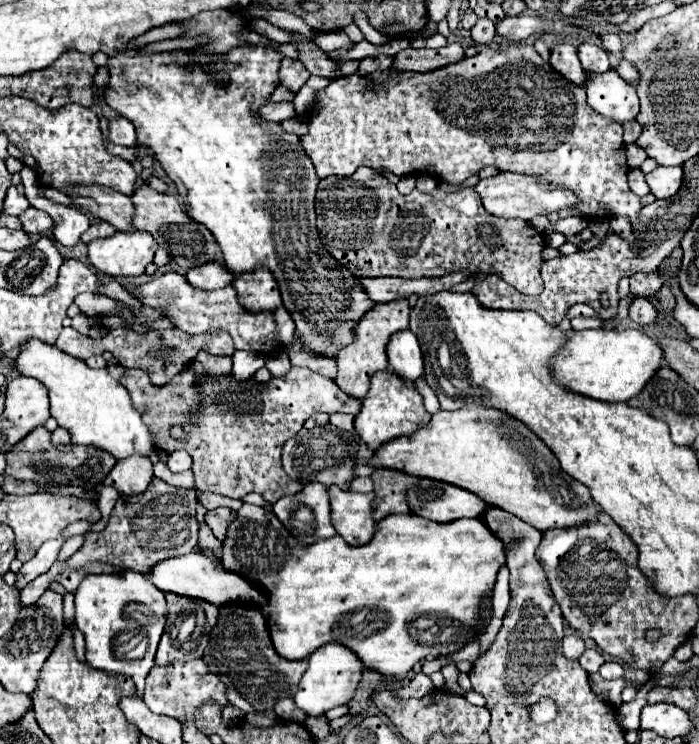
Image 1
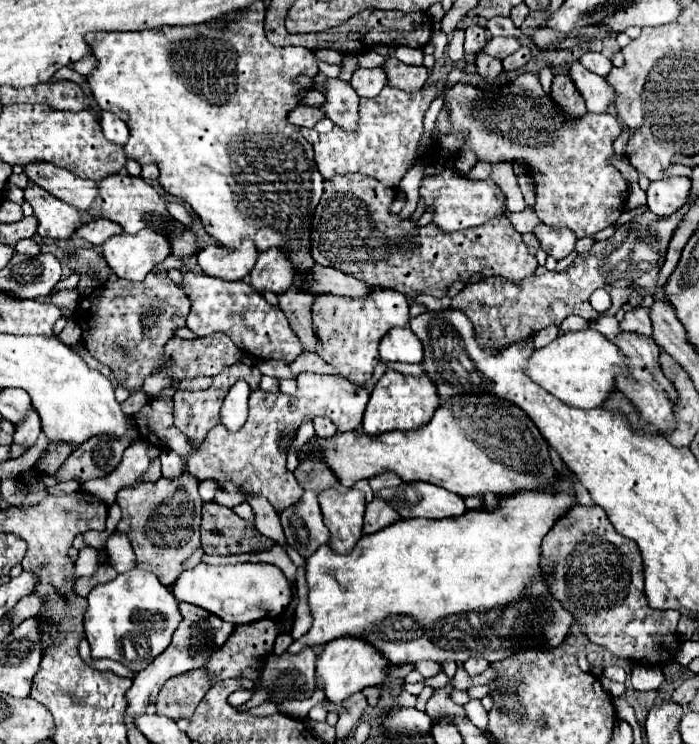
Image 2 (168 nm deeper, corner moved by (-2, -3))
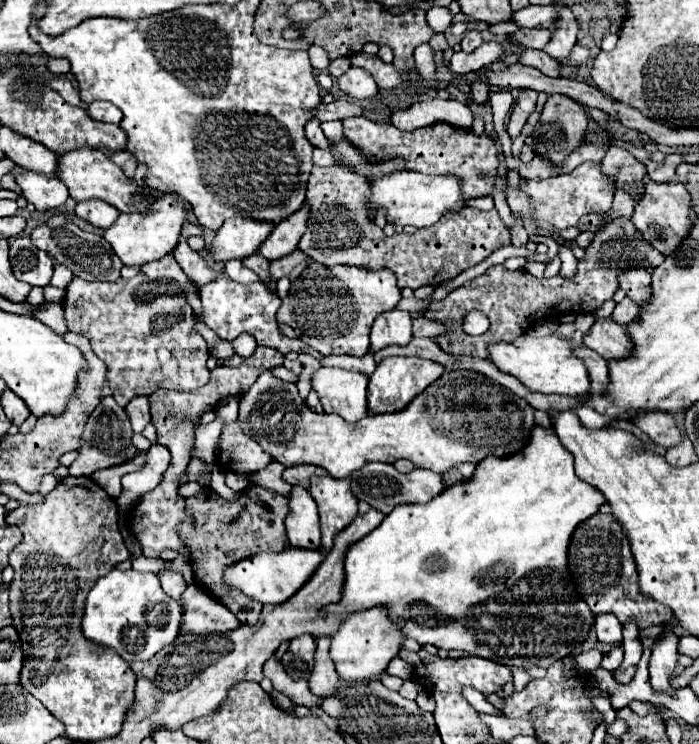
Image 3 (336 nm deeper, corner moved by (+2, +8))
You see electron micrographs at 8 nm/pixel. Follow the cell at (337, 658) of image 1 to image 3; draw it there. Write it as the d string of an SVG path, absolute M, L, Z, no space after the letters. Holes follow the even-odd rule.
M375 606L363 612L353 612L341 624L339 632L331 638L331 658L335 662L337 674L347 680L371 680L385 672L387 664L397 656L399 648L405 642L405 632L397 628L389 616L385 606Z

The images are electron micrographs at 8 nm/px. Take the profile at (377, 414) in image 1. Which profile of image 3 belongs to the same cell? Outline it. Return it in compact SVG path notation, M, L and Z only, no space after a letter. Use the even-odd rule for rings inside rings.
M389 356L381 360L375 372L369 376L367 402L369 414L385 414L403 410L419 392L423 392L429 384L433 384L443 374L443 366L431 360L423 360L417 356Z

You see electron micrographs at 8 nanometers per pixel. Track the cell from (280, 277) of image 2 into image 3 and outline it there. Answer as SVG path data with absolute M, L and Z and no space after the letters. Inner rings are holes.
M309 202L301 206L301 212L295 212L293 216L289 216L289 220L281 220L281 224L275 226L269 238L261 244L259 254L265 256L267 260L279 260L297 250L297 244L305 234L307 218L309 218Z

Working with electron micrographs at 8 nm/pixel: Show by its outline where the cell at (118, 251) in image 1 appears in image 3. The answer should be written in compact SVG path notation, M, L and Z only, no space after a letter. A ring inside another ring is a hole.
M161 196L151 202L147 214L119 214L119 218L105 230L105 240L125 266L143 266L171 254L179 242L181 226L187 220L187 210L177 196Z

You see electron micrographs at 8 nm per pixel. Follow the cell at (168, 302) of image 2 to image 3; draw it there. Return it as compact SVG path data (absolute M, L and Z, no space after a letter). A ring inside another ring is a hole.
M171 254L149 262L141 268L135 278L119 278L117 282L87 282L77 276L65 288L63 310L69 332L85 336L93 352L107 364L107 382L113 392L113 398L121 408L129 404L135 396L149 396L159 388L167 390L195 390L209 382L207 358L209 348L203 336L195 330L195 316L187 304L185 290L191 280L185 276L181 266Z

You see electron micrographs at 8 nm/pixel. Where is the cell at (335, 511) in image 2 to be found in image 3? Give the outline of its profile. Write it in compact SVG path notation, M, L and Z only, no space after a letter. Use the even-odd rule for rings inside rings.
M313 476L309 494L319 508L321 546L329 552L335 534L347 528L357 516L357 500L349 490L349 480L333 476Z

